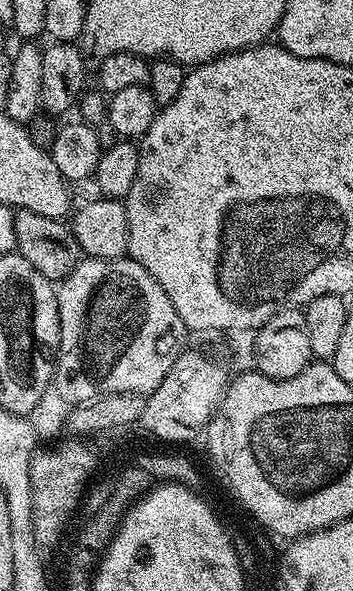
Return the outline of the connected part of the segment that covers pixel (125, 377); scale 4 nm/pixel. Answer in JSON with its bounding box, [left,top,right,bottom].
[52,257,187,407]

